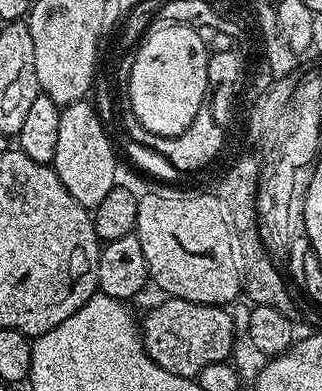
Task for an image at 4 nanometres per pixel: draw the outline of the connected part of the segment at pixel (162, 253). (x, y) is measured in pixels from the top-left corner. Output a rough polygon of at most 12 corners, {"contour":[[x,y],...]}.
{"contour":[[154,186],[136,235],[167,297],[230,306],[243,291],[213,191]]}

